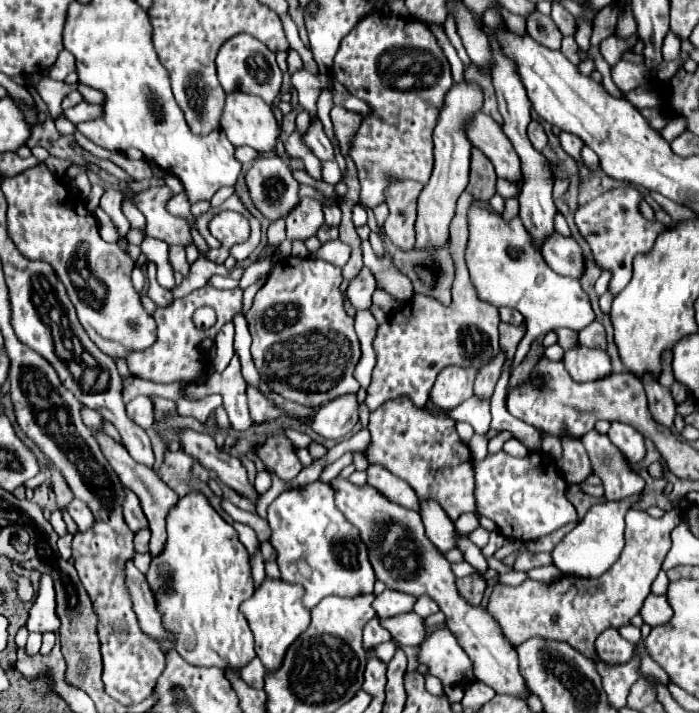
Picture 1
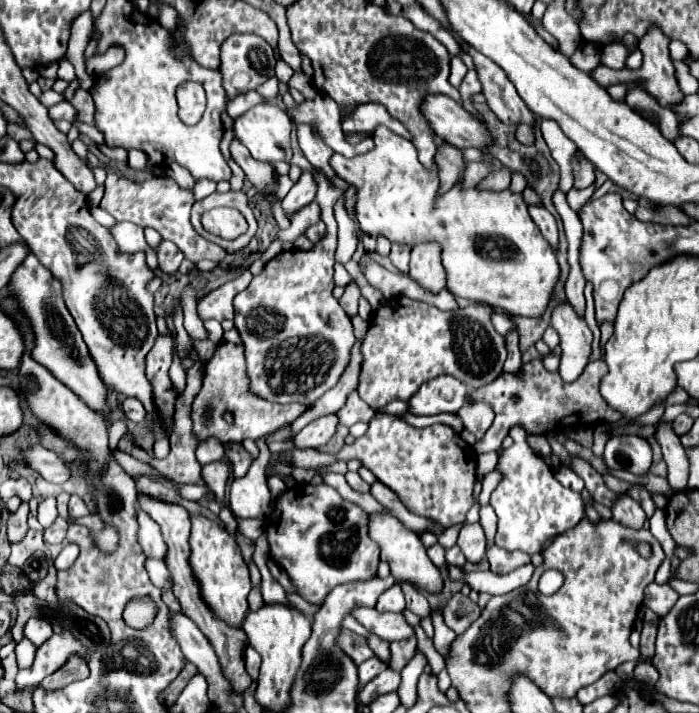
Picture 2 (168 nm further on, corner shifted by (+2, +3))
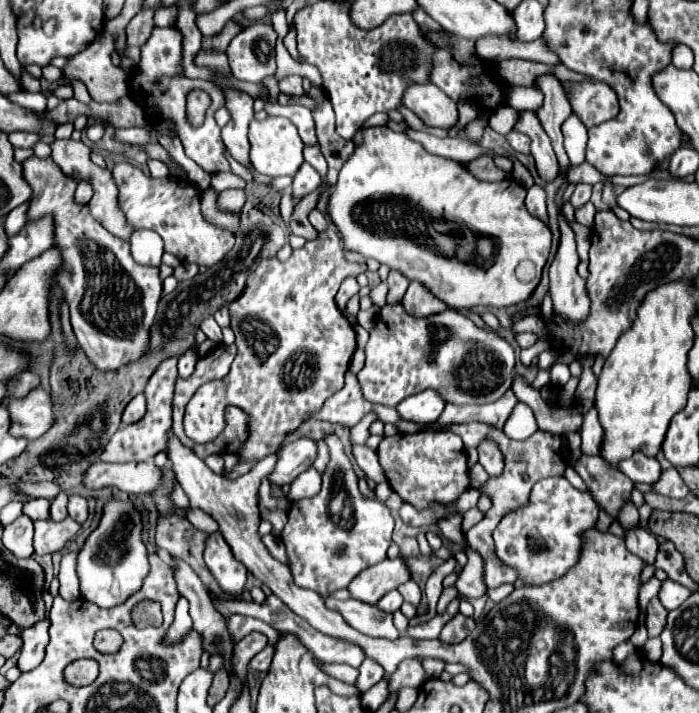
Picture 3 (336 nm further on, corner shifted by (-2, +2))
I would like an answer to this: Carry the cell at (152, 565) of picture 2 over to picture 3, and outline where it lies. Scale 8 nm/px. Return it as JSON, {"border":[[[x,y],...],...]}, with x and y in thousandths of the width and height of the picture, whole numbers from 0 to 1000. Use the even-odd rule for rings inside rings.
{"border":[[[256,840],[253,846],[253,857],[250,857],[250,871],[245,874],[239,891],[233,893],[233,905],[250,905],[256,902],[270,885],[273,885],[276,874],[273,874],[273,863],[270,863],[270,851],[268,851],[268,840]]]}

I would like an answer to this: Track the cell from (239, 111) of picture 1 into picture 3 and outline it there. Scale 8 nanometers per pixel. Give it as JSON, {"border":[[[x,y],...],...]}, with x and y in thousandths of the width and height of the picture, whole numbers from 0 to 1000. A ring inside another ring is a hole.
{"border":[[[382,164],[376,170],[362,170],[356,178],[356,201],[359,201],[359,231],[368,243],[382,248],[422,245],[433,229],[433,198],[425,187],[425,178],[408,164]]]}

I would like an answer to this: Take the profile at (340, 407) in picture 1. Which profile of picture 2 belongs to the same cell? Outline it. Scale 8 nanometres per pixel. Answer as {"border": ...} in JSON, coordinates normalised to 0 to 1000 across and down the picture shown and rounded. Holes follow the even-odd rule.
{"border":[[[482,581],[459,583],[459,586],[448,589],[445,595],[439,595],[419,614],[419,620],[422,620],[425,628],[459,628],[459,626],[465,626],[476,614],[476,609],[482,606],[482,597],[485,597]]]}

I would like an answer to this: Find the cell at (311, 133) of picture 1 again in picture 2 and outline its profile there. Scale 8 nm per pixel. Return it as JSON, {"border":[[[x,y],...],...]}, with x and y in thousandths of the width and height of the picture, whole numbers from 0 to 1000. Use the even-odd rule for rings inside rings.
{"border":[[[542,177],[534,185],[536,208],[511,222],[494,222],[488,216],[476,216],[471,230],[482,241],[485,250],[511,261],[511,309],[525,328],[548,328],[559,339],[594,345],[599,339],[622,337],[634,348],[634,373],[639,379],[639,407],[651,415],[662,415],[674,424],[694,424],[705,432],[720,432],[728,440],[771,446],[783,435],[794,401],[800,396],[800,367],[797,359],[788,356],[785,339],[771,328],[763,306],[754,300],[754,286],[745,272],[734,272],[728,266],[720,269],[685,269],[680,264],[657,266],[657,261],[645,264],[631,278],[622,278],[628,264],[625,236],[608,238],[597,224],[597,210],[585,196],[562,188],[557,180]]]}

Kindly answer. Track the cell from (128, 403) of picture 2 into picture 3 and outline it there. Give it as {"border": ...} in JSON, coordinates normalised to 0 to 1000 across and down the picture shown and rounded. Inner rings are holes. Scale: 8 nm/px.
{"border":[[[196,554],[193,560],[187,560],[187,565],[179,571],[176,576],[176,593],[193,593],[207,582],[207,554]]]}

